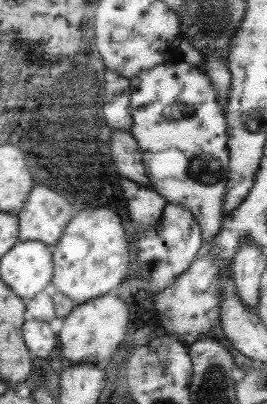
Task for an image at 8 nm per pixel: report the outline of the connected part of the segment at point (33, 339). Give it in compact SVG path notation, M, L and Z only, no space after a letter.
M27 319L22 324L22 337L26 347L36 358L46 359L56 347L56 334L50 329L50 325L44 321Z

